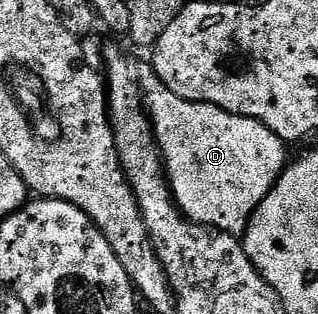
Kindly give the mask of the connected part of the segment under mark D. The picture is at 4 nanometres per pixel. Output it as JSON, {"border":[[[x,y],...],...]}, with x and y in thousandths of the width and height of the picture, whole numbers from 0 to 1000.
{"border":[[[481,242],[462,248],[462,261],[450,258],[440,274],[453,303],[453,347],[465,366],[469,398],[478,404],[497,484],[509,497],[509,525],[516,532],[522,576],[535,596],[535,615],[547,624],[550,656],[569,669],[575,694],[588,694],[597,707],[613,707],[623,720],[642,720],[704,745],[758,748],[764,736],[770,736],[774,720],[786,710],[786,691],[799,685],[799,666],[821,650],[830,637],[830,624],[843,624],[843,611],[874,583],[874,564],[884,561],[890,541],[899,538],[906,525],[906,500],[899,503],[899,478],[906,478],[903,455],[877,446],[830,395],[818,395],[818,382],[733,363],[714,350],[698,350],[689,338],[670,338],[651,325],[594,325],[544,299],[497,248]]]}

